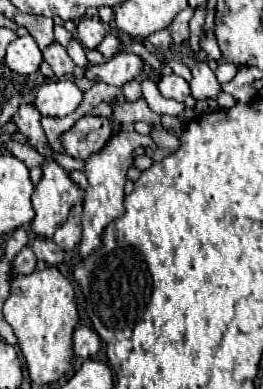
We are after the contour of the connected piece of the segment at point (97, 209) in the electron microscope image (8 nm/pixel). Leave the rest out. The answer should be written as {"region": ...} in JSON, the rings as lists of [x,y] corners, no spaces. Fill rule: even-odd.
{"region":[[[121,128],[101,152],[95,152],[87,162],[85,162],[85,174],[89,180],[87,186],[87,194],[85,194],[85,202],[83,202],[83,238],[81,238],[81,246],[79,246],[79,254],[81,258],[87,258],[89,254],[93,254],[99,246],[101,246],[101,234],[105,230],[105,226],[117,218],[123,216],[123,186],[125,186],[125,174],[127,168],[133,164],[133,156],[131,152],[137,146],[147,146],[147,138],[133,132],[133,130],[125,130]]]}

